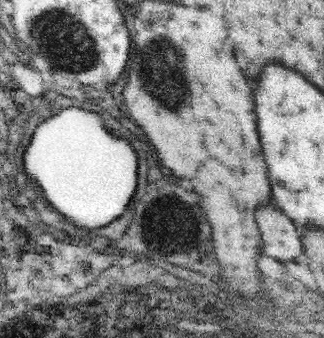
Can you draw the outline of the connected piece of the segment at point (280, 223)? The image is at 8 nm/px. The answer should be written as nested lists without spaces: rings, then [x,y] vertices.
[[[274,206],[262,212],[262,238],[264,238],[264,254],[282,262],[294,262],[302,252],[304,246],[300,232],[296,232],[294,224],[290,224],[288,216],[276,212]]]

